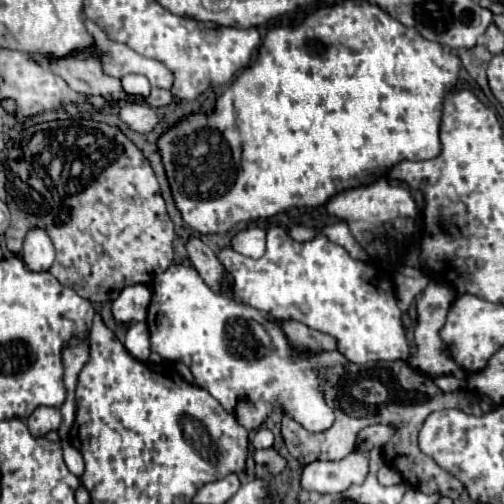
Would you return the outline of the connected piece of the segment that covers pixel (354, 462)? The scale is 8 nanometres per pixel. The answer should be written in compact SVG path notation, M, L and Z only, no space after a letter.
M354 451L352 457L345 457L341 461L313 461L303 467L301 473L301 487L305 491L317 491L317 493L341 493L351 483L361 483L367 477L367 457L359 451Z

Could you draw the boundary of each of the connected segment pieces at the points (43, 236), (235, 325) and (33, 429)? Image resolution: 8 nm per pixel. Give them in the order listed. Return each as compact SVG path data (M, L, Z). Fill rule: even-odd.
M31 229L25 237L23 251L21 251L23 263L29 267L29 271L49 271L55 259L55 249L51 239L43 229Z
M171 265L165 273L157 275L153 281L153 299L149 303L147 327L151 337L151 351L159 353L163 361L179 361L187 365L195 375L197 385L209 391L243 427L247 427L247 431L259 429L275 405L283 407L297 423L309 431L325 431L333 425L333 411L325 405L323 395L317 391L315 367L319 369L335 363L345 363L347 359L339 351L323 351L319 355L309 355L301 361L293 361L287 337L277 325L271 325L253 307L235 301L231 293L227 293L227 297L213 293L193 267Z
M37 407L27 417L27 427L33 437L45 437L49 431L57 431L61 425L61 413L55 407Z

